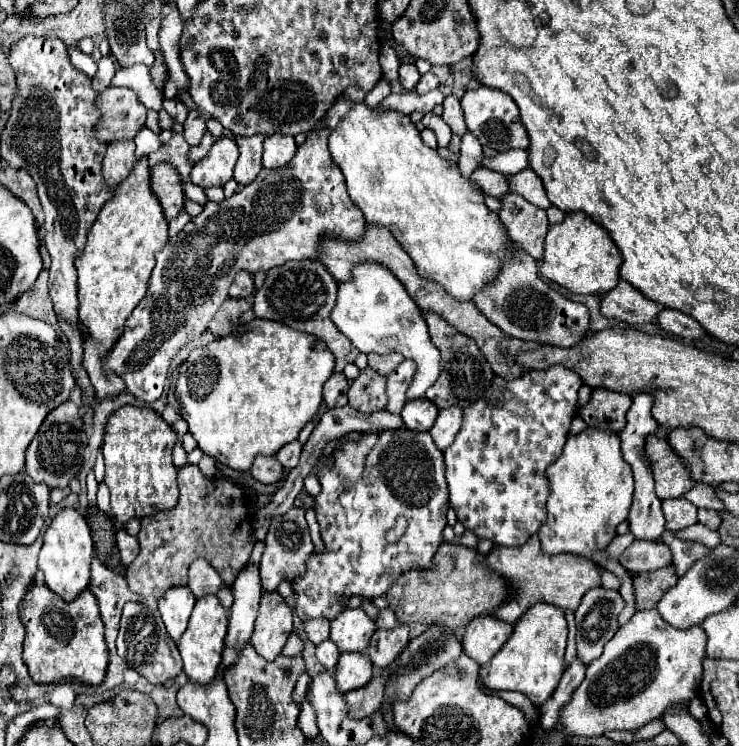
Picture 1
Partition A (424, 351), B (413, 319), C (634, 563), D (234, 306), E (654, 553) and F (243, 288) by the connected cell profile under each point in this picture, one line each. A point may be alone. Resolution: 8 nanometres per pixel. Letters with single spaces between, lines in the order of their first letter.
A B
C E
D
F

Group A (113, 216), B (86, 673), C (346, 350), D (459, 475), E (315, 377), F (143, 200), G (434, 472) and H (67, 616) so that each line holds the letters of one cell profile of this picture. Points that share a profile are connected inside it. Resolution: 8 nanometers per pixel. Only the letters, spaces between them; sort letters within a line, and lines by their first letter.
A F
B H
C
D
E
G

